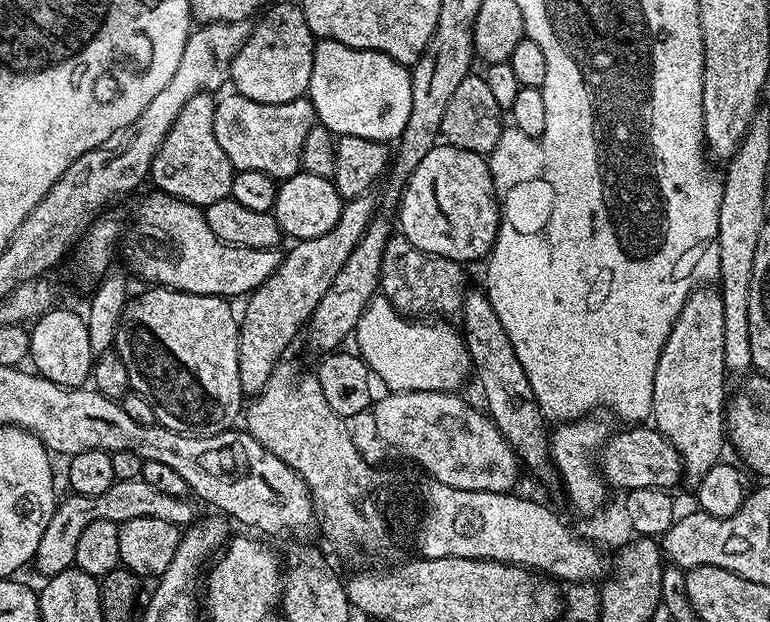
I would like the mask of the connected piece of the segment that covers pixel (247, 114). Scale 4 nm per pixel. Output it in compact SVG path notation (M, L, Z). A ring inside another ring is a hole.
M239 94L231 95L221 95L216 100L214 138L226 150L233 169L236 172L258 170L280 182L301 171L300 155L306 134L318 124L312 101L301 98L288 104L263 104Z

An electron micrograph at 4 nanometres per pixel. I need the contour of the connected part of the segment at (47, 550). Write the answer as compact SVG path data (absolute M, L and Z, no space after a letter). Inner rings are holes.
M143 478L138 480L117 480L101 496L77 496L68 494L56 506L56 513L50 518L46 530L42 534L42 542L34 557L34 565L44 578L49 578L60 571L66 571L76 563L76 547L78 538L86 526L95 520L115 518L117 521L133 520L134 518L166 518L166 522L188 526L193 523L192 508L187 499L170 494L162 494L162 490L154 490Z

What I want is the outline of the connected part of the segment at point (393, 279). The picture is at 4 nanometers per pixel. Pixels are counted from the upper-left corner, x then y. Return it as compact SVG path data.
M394 234L389 237L384 248L379 291L401 314L424 312L427 308L434 307L439 300L446 299L448 291L461 291L460 283L464 276L460 273L460 268L457 261L448 260L444 256L431 256L429 252L418 250L404 236Z

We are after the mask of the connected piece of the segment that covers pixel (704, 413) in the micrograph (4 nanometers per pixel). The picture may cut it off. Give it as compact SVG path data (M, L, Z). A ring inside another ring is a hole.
M693 287L682 306L670 338L654 370L651 419L659 433L675 447L683 467L701 478L726 448L726 396L724 400L724 327L722 298L712 288Z

